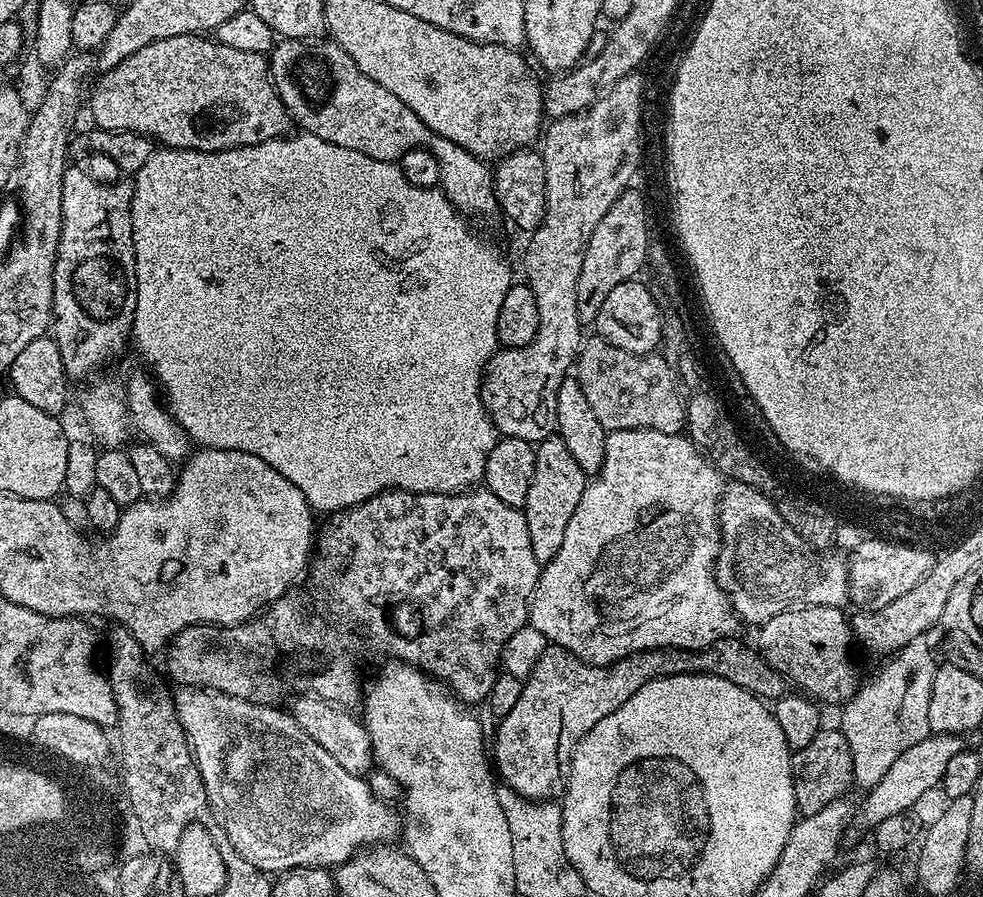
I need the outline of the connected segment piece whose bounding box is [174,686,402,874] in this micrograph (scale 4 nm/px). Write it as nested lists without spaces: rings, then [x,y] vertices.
[[[184,686],[175,693],[176,713],[202,774],[206,798],[226,830],[230,846],[250,866],[265,874],[279,874],[298,866],[335,869],[365,846],[392,842],[401,835],[401,813],[372,792],[364,776],[342,770],[302,726],[291,711],[271,704],[255,704],[211,688]]]

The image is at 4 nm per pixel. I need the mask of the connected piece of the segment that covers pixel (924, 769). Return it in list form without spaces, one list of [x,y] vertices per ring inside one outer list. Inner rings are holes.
[[[930,734],[922,742],[914,742],[910,750],[898,754],[894,758],[894,766],[882,774],[882,778],[867,793],[868,796],[858,808],[858,816],[868,823],[868,826],[875,826],[882,822],[882,818],[890,818],[890,814],[899,812],[913,811],[917,806],[916,803],[927,794],[933,787],[939,785],[940,779],[946,774],[946,766],[950,763],[950,758],[954,754],[965,751],[966,744],[963,744],[960,736],[941,736],[939,734]]]

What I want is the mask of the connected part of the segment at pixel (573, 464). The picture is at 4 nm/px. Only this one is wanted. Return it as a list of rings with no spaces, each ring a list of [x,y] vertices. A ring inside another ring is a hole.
[[[559,434],[547,436],[535,445],[534,478],[530,478],[530,490],[526,494],[523,514],[526,518],[526,530],[530,530],[530,546],[534,549],[534,558],[542,566],[550,563],[554,554],[562,547],[562,538],[566,534],[566,525],[574,515],[578,506],[578,498],[582,498],[586,483],[586,473],[574,454],[566,446]]]

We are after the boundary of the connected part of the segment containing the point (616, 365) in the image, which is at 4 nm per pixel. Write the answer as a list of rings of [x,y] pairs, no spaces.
[[[585,339],[574,365],[574,378],[582,386],[605,433],[635,428],[653,428],[662,434],[685,431],[685,397],[673,391],[672,380],[661,359],[649,359],[607,344],[605,340]]]

